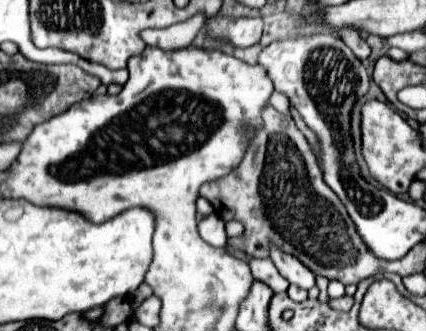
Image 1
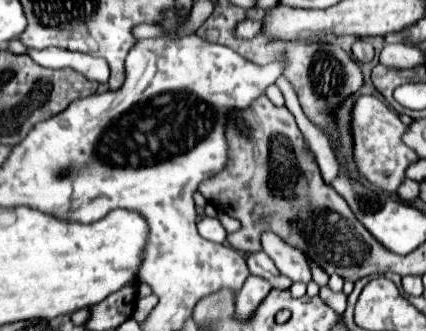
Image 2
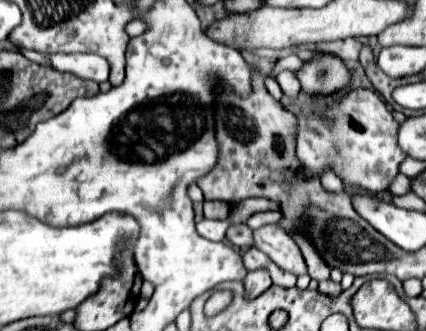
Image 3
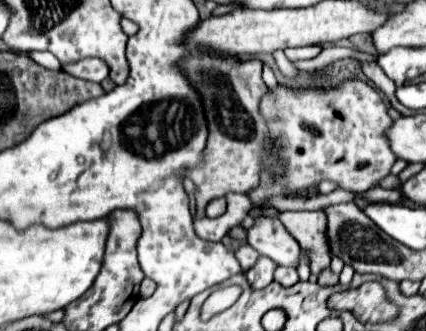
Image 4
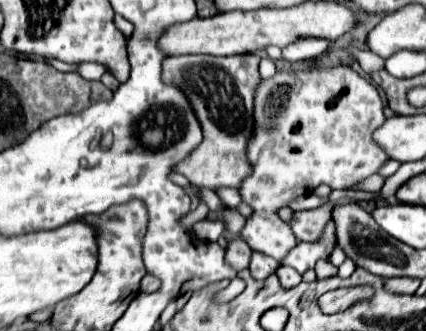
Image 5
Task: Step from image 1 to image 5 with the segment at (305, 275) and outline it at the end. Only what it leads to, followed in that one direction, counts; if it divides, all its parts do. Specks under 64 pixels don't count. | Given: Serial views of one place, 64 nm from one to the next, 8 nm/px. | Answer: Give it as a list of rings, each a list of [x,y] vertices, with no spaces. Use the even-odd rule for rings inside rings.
[[[310,66],[308,70],[298,74],[276,72],[272,80],[262,80],[254,100],[256,132],[252,134],[252,140],[248,144],[248,158],[254,166],[254,172],[240,186],[242,200],[252,206],[254,214],[246,220],[242,238],[252,250],[264,252],[282,262],[298,244],[298,240],[292,234],[290,226],[278,218],[278,208],[286,206],[298,196],[310,194],[320,184],[328,184],[330,188],[352,188],[368,176],[378,174],[378,170],[390,160],[384,148],[380,148],[376,140],[372,140],[372,132],[386,120],[384,104],[378,90],[348,66],[326,70],[316,70],[316,66]]]

